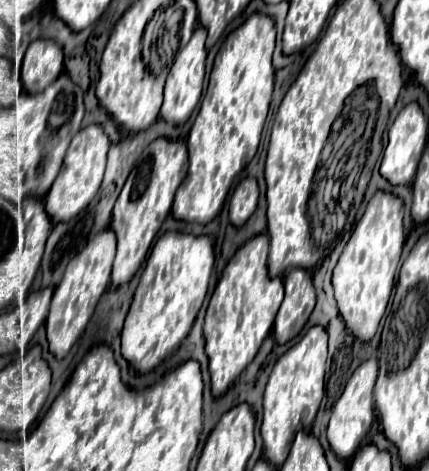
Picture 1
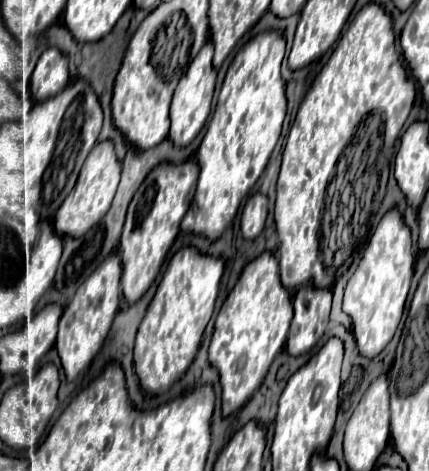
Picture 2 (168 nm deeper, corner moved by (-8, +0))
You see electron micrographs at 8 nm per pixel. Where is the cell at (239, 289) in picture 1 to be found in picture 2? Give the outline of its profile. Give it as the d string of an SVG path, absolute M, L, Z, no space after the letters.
M264 252L244 268L214 324L208 362L220 374L224 418L238 412L260 388L270 364L286 344L292 316L290 294L280 284L278 260L272 252Z

